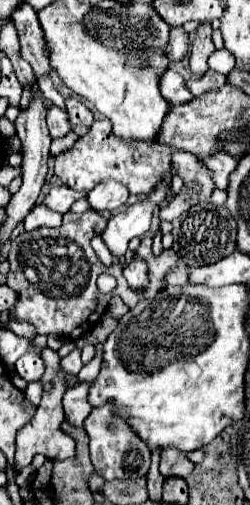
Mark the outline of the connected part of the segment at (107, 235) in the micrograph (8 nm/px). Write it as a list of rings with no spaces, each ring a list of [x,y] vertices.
[[[160,185],[148,199],[132,207],[126,207],[108,221],[100,237],[112,255],[124,257],[130,239],[140,237],[150,229],[152,209],[164,201],[164,195],[166,195],[166,185]]]

